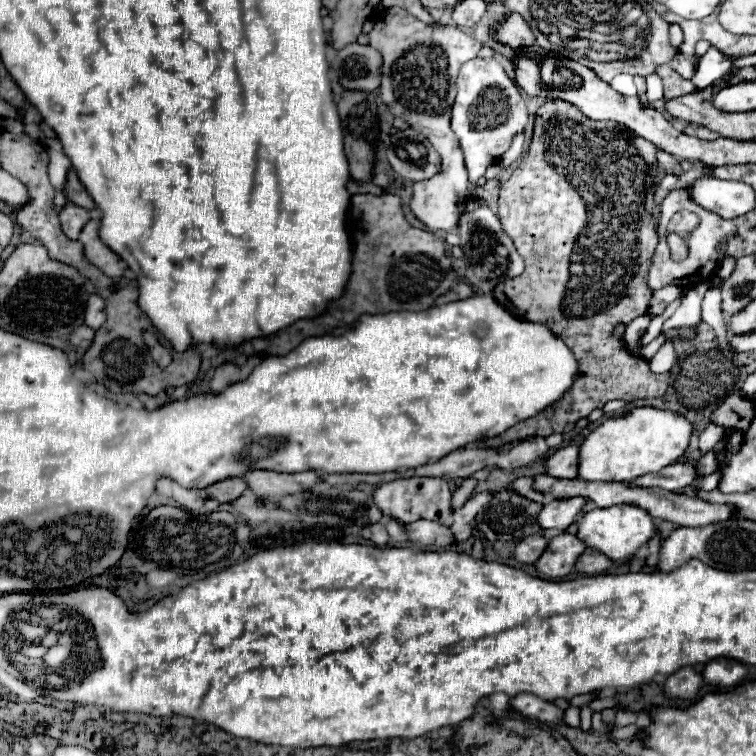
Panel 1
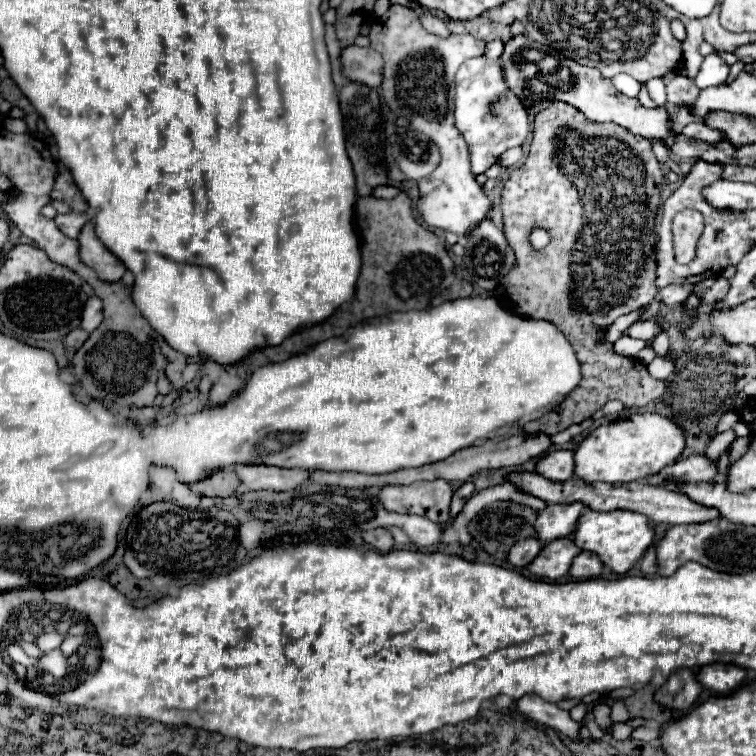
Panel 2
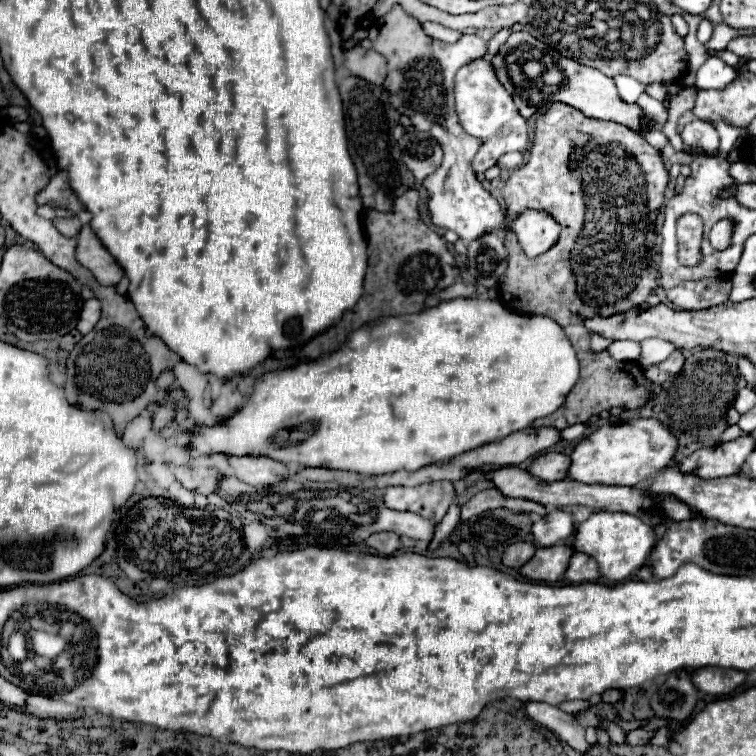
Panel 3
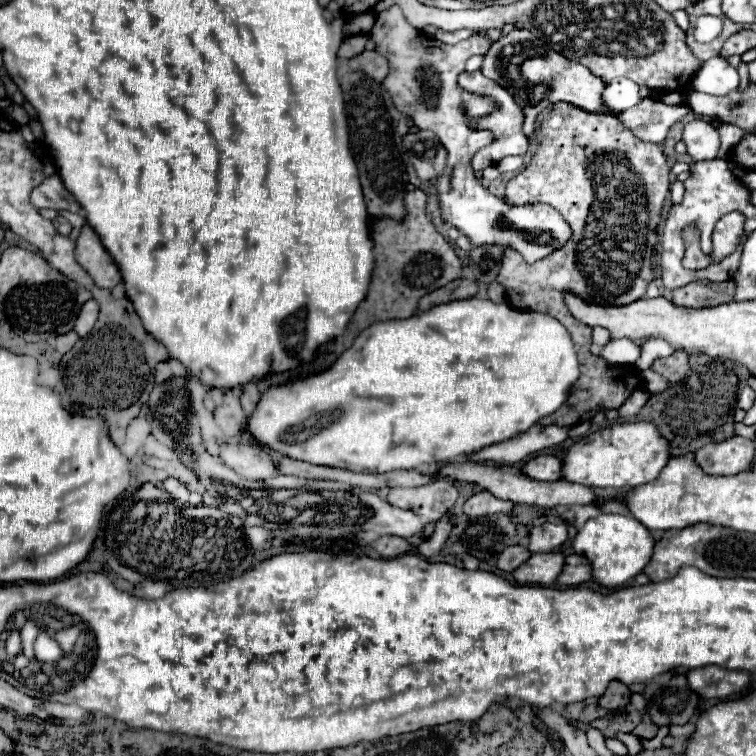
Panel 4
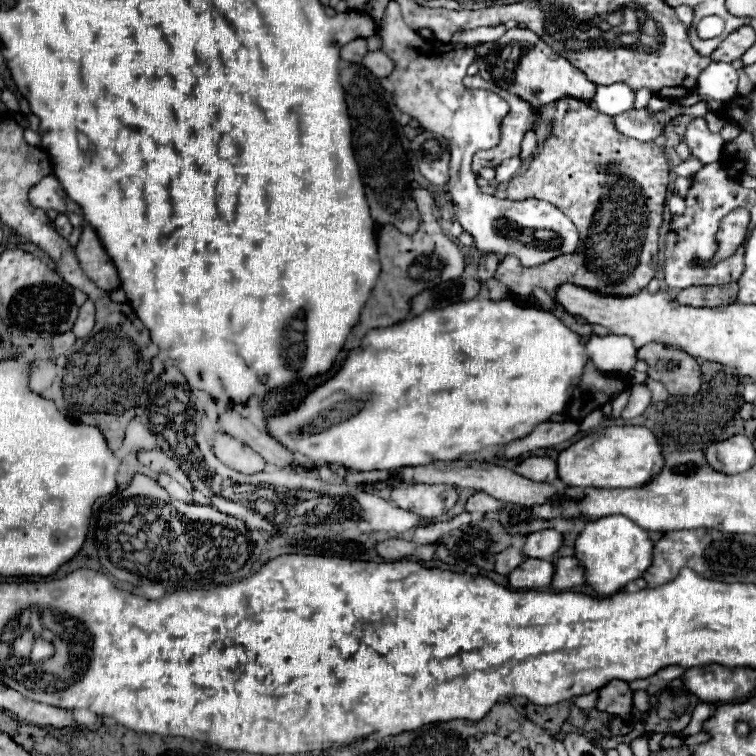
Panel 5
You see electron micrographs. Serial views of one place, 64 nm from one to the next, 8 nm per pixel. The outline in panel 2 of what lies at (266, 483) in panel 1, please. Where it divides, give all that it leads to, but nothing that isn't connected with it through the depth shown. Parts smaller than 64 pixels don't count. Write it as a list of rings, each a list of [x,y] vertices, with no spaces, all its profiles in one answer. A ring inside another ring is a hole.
[[[234,464],[232,466],[240,482],[250,490],[292,490],[302,480],[308,480],[306,470],[278,468],[266,464]]]

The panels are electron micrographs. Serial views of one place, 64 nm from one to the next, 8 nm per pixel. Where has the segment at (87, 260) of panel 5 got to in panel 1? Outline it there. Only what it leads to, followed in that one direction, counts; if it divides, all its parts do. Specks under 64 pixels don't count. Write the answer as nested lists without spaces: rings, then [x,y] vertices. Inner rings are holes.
[[[90,220],[80,232],[78,240],[84,246],[84,258],[90,264],[94,264],[96,268],[100,268],[104,276],[110,276],[110,278],[122,276],[124,270],[128,268],[128,264],[100,240],[98,226],[100,226],[98,220]]]

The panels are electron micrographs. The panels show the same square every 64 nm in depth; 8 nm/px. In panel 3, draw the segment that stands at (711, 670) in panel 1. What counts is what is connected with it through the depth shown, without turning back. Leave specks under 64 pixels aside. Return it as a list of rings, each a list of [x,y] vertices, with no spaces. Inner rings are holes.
[[[704,666],[692,672],[692,682],[704,694],[730,694],[746,680],[744,670],[720,668],[720,666]]]

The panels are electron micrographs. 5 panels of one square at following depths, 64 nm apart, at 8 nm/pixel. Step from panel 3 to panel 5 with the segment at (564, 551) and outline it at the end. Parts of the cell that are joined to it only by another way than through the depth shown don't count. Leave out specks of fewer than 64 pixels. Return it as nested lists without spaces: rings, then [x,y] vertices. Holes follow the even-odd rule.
[[[524,560],[522,566],[508,574],[508,588],[512,590],[540,590],[550,586],[554,566],[550,560]]]

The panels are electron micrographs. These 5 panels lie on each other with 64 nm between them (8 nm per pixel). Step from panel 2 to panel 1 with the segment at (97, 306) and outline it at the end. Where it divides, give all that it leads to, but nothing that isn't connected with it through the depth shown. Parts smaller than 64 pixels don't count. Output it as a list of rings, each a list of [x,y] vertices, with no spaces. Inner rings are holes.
[[[92,294],[90,300],[88,300],[88,306],[86,306],[86,314],[84,314],[84,324],[98,330],[106,320],[106,314],[104,314],[104,302],[98,294]]]

